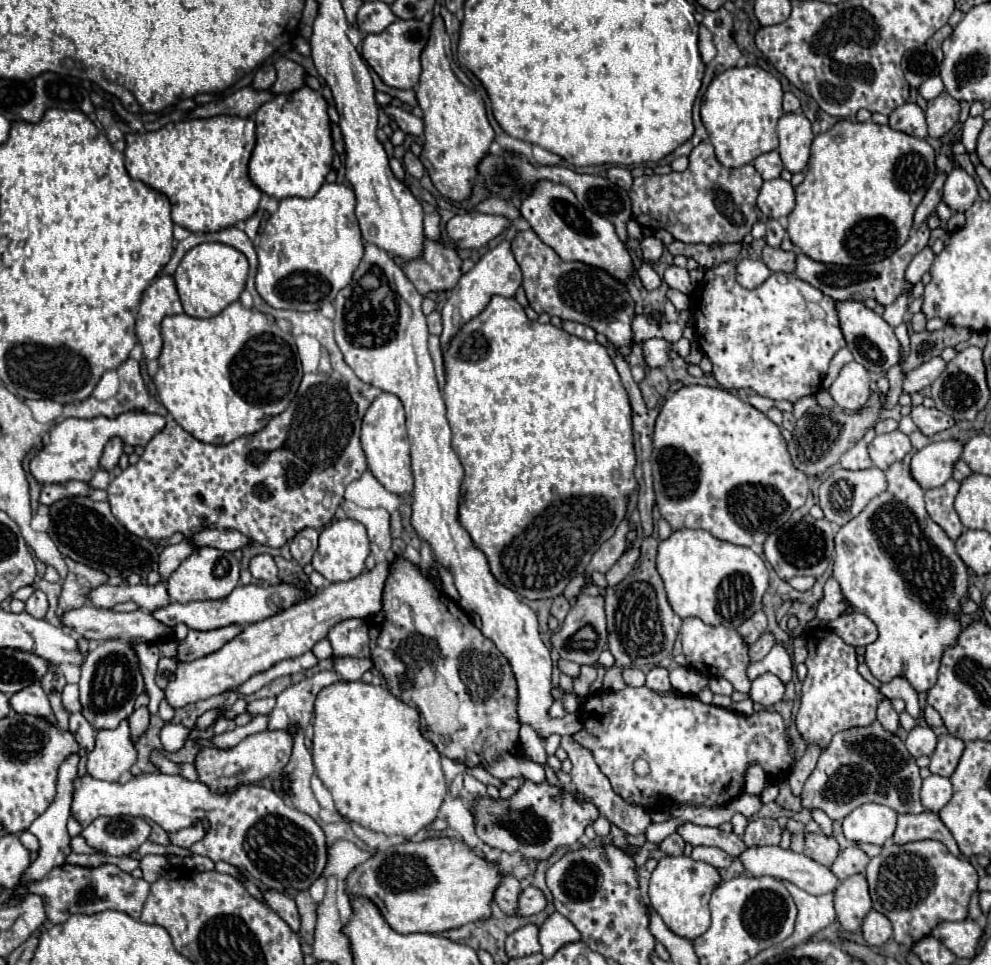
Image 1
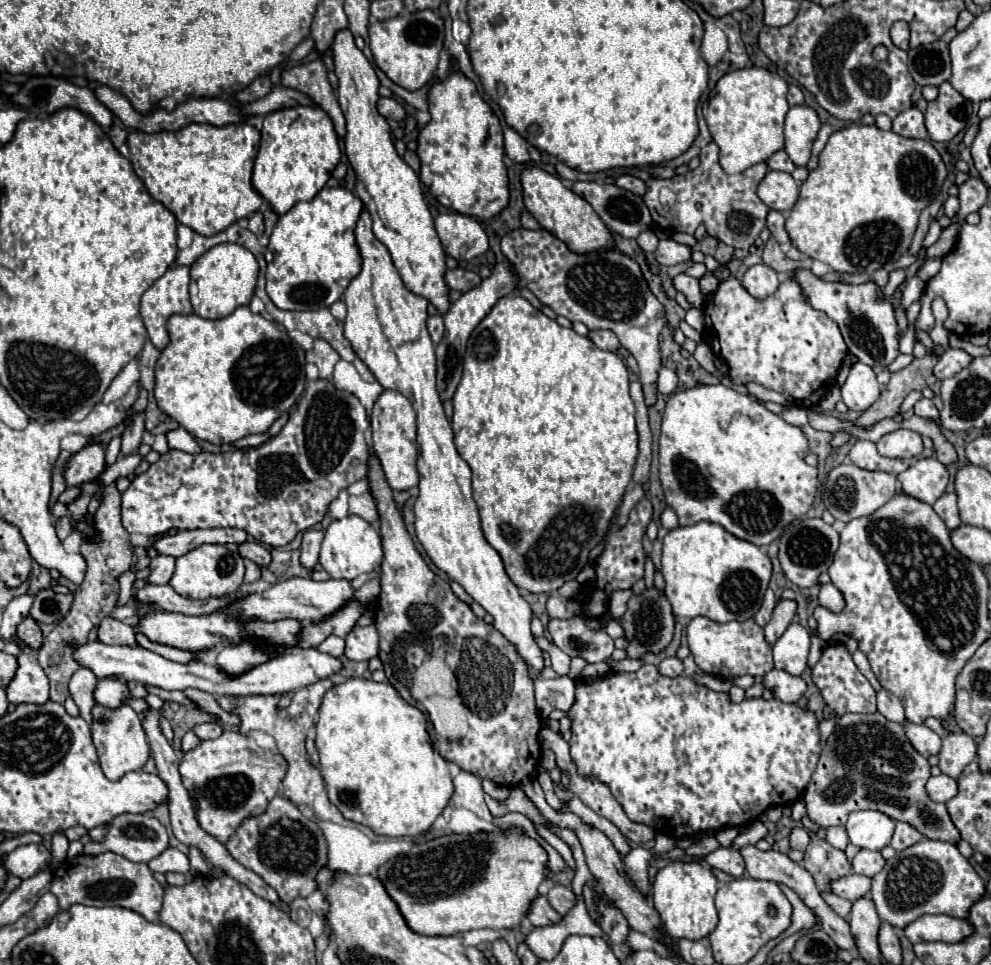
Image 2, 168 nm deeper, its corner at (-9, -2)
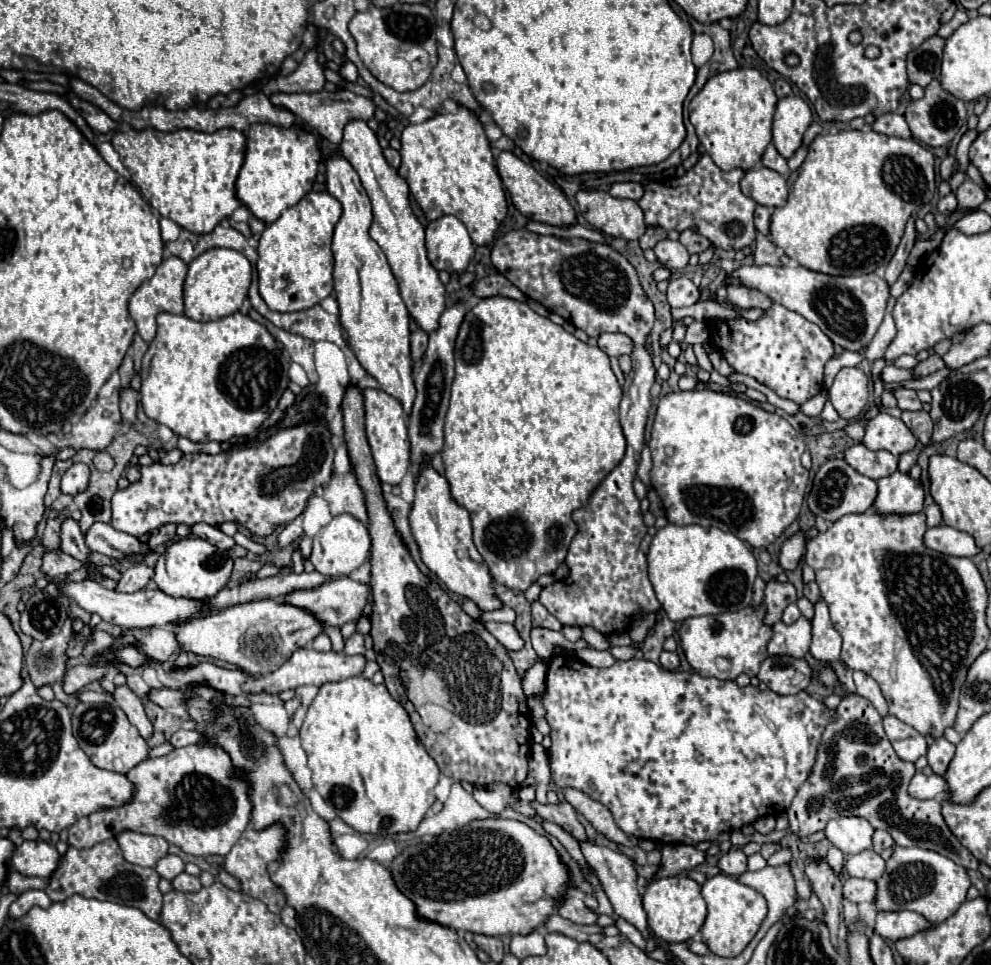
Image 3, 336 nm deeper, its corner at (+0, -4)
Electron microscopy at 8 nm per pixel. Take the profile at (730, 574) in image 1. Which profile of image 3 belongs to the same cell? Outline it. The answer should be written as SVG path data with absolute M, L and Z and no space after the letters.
M672 525L658 529L648 549L648 575L658 601L672 621L738 611L752 603L756 559L750 547L718 527Z

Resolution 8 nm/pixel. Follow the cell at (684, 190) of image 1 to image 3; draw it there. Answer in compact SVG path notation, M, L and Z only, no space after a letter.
M708 153L700 157L700 161L686 171L684 177L668 183L648 183L644 189L644 197L638 201L640 209L646 215L648 227L662 227L666 231L686 231L690 227L696 227L700 235L710 239L716 247L722 249L742 249L748 247L754 237L754 209L756 201L746 197L740 191L740 179L744 177L742 169L722 171L716 167L716 163L710 159Z

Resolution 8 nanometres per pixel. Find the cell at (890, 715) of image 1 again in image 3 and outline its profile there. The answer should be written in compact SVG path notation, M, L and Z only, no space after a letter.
M854 671L854 683L856 683L856 693L866 697L876 709L878 713L884 717L888 715L888 705L886 705L886 699L882 697L882 691L878 687L878 683L864 671Z

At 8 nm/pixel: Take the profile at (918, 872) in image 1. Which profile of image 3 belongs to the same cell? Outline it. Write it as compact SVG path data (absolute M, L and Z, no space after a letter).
M894 847L892 859L886 861L886 873L876 881L878 897L876 909L880 911L902 911L910 909L926 917L930 923L942 923L958 911L966 901L966 891L970 889L970 879L966 869L950 861L948 857L920 849L920 847Z

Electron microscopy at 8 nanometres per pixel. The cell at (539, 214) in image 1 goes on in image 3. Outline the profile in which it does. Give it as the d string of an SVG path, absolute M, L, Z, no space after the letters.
M502 151L496 157L496 169L498 169L498 175L500 175L504 187L510 193L514 207L522 215L526 215L532 221L540 221L540 223L548 223L548 225L572 225L572 223L576 223L576 211L566 201L562 191L558 187L554 187L548 179L544 179L532 165L526 165L522 159L518 159L510 151Z

